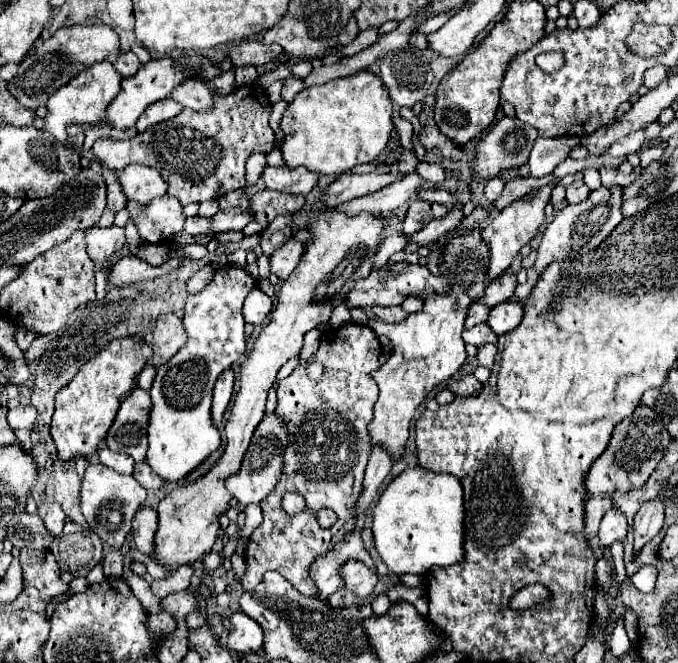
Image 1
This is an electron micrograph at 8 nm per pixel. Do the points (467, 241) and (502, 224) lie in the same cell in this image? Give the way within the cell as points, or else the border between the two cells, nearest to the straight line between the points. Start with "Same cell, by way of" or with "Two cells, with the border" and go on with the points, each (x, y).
Two cells, with the border (482, 227), (482, 236), (484, 237), (484, 240), (489, 244), (490, 247), (490, 261), (488, 266), (489, 281)

